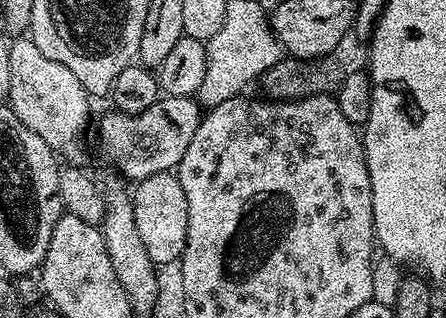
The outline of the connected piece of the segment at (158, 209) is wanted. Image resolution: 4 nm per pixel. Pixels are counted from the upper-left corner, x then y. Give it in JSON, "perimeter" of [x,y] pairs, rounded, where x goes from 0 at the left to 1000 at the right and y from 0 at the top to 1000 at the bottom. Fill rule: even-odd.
{"perimeter":[[[354,541],[345,553],[327,553],[303,575],[305,601],[291,619],[300,654],[300,704],[309,717],[309,742],[327,780],[327,805],[336,805],[343,836],[365,843],[401,827],[417,780],[417,717],[422,670],[417,667],[417,604],[408,604],[401,557],[386,541]]]}

